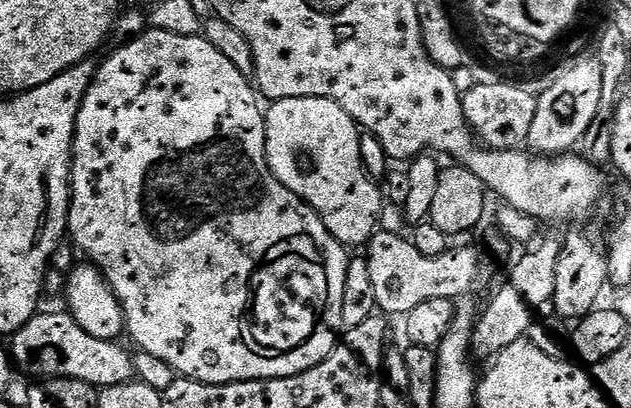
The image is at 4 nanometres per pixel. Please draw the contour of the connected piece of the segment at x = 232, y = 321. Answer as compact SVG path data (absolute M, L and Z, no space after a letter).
M153 28L132 37L125 43L129 44L123 45L118 52L113 53L102 66L100 64L99 71L94 75L93 84L89 87L89 93L85 95L85 101L81 104L81 115L77 118L77 134L73 145L73 175L71 177L71 203L69 205L69 227L67 232L71 240L73 236L74 242L90 256L86 257L101 269L101 273L108 280L109 285L113 287L113 293L121 299L121 304L125 307L128 335L133 335L133 340L137 343L136 347L140 351L151 354L155 358L163 358L163 362L167 362L167 366L171 366L174 373L191 380L198 380L204 384L230 384L240 380L287 378L295 374L303 374L307 370L319 366L319 362L326 360L339 343L339 333L342 331L344 322L344 286L347 283L351 256L345 253L348 252L346 245L338 242L327 230L327 226L323 226L317 211L309 204L303 203L295 194L291 194L291 190L287 190L287 186L283 186L283 182L279 182L279 178L275 178L275 174L271 174L267 162L267 150L265 149L265 113L262 105L257 105L259 96L251 83L250 77L239 74L239 70L235 70L234 64L224 54L219 54L219 50L215 50L215 46L211 46L211 42L206 40L204 35L167 34L167 30Z

